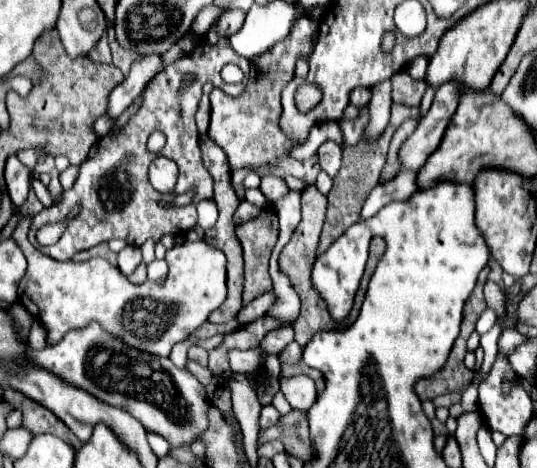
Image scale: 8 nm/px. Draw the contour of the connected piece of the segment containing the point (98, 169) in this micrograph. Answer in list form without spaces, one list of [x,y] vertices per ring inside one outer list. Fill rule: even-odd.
[[[222,37],[216,45],[198,41],[196,49],[190,55],[174,61],[162,73],[158,73],[154,77],[154,81],[150,81],[150,85],[144,91],[144,103],[142,103],[140,111],[126,123],[126,127],[116,135],[106,135],[100,139],[100,149],[98,149],[96,157],[86,159],[80,165],[80,175],[78,175],[76,183],[72,185],[72,189],[64,191],[64,197],[58,203],[54,203],[50,209],[42,209],[38,215],[34,215],[34,223],[32,223],[32,231],[30,231],[32,245],[36,245],[48,257],[54,257],[58,261],[68,261],[68,259],[72,259],[74,253],[90,249],[90,247],[94,247],[102,241],[110,241],[114,237],[124,239],[128,245],[140,247],[148,239],[160,241],[164,235],[180,235],[180,233],[186,233],[188,229],[192,229],[196,225],[196,205],[174,207],[174,209],[160,209],[156,205],[156,201],[162,201],[162,199],[170,201],[172,197],[158,193],[148,181],[148,165],[156,157],[156,153],[150,153],[146,149],[146,141],[148,141],[150,133],[154,133],[154,131],[162,131],[166,135],[166,147],[162,149],[162,155],[176,161],[176,165],[180,169],[180,177],[178,177],[178,183],[174,189],[176,193],[186,193],[194,187],[196,203],[212,197],[214,195],[212,193],[212,175],[202,165],[198,129],[196,129],[195,123],[196,107],[198,107],[200,95],[202,95],[202,85],[206,81],[222,83],[224,93],[242,95],[248,85],[248,73],[250,73],[250,61],[246,57],[240,57],[238,53],[234,53],[234,49],[230,47],[226,37]],[[226,63],[236,63],[244,71],[246,79],[238,85],[224,83],[220,77],[220,69]],[[184,75],[194,75],[192,83],[184,85],[184,81],[182,81]],[[128,153],[136,155],[136,161],[126,161],[124,157]],[[74,205],[78,205],[80,211],[74,219],[70,219],[70,223],[66,225],[58,243],[42,247],[36,239],[36,231],[42,225],[64,221]]]

